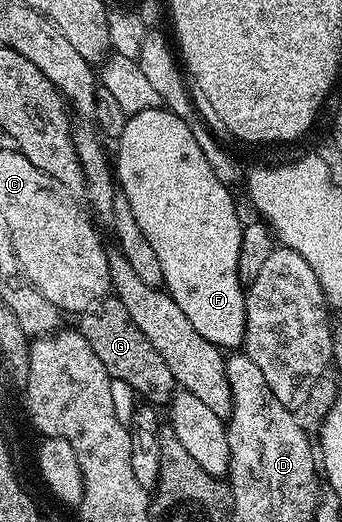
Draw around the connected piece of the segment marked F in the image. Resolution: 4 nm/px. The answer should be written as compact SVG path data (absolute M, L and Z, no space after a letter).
M161 106L142 110L127 117L125 128L115 141L114 177L119 195L130 202L134 222L158 254L162 266L163 287L178 302L182 314L190 318L190 326L221 350L236 350L244 343L246 330L246 288L238 274L238 250L242 246L242 219L236 209L229 185L223 184L214 174L206 154L198 146L190 126L173 112Z

